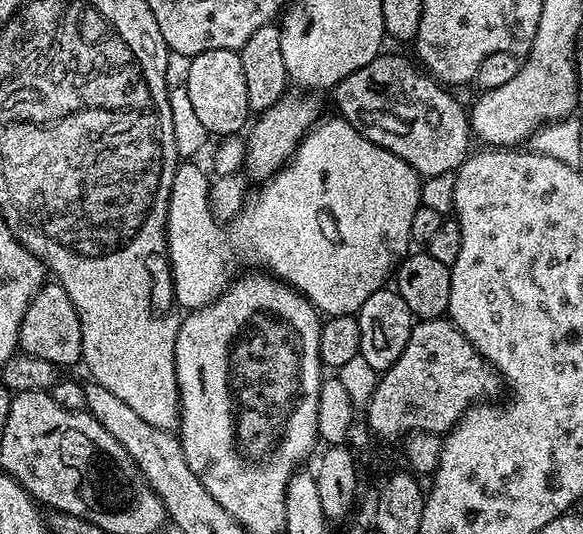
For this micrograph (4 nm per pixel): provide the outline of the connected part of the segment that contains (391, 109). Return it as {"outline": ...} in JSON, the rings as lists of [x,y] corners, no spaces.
{"outline":[[[380,53],[332,88],[337,114],[368,141],[408,161],[419,177],[457,172],[472,151],[467,112],[463,108],[461,111],[457,101],[446,92],[449,90],[425,70],[410,64],[402,55],[386,54]]]}

